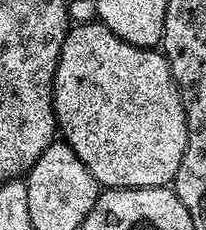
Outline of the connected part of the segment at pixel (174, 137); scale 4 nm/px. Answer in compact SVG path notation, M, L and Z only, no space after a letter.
M99 21L92 23L80 23L69 26L66 41L62 41L62 53L58 57L58 69L54 73L54 85L52 86L52 100L54 101L54 113L56 125L63 142L78 153L82 165L90 169L90 173L96 178L96 182L104 189L117 187L166 187L175 180L178 173L178 165L182 165L182 157L186 153L186 141L188 140L188 122L184 112L184 103L180 100L180 91L176 88L176 82L172 76L172 70L168 59L156 49L147 47L135 47L126 41L119 39L109 27L105 27Z

